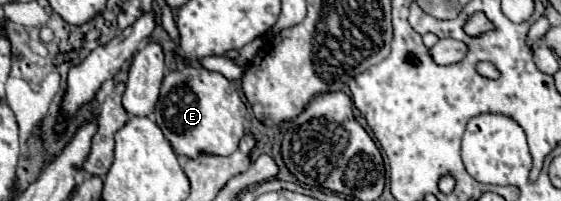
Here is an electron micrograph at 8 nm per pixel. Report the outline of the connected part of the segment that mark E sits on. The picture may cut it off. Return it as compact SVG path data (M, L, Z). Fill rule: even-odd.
M183 64L163 78L155 122L179 156L195 158L201 152L229 156L237 150L245 134L245 104L235 84L223 74L209 72L203 66Z

